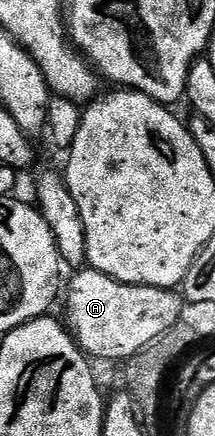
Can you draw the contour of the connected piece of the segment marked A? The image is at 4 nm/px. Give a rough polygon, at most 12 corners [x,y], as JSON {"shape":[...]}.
{"shape":[[88,266],[66,327],[89,358],[127,362],[181,323],[175,291]]}

